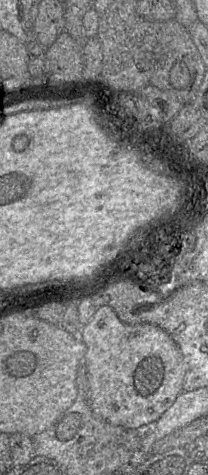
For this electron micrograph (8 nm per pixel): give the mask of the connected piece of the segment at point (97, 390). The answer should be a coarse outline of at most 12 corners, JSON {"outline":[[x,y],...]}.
{"outline":[[101,306],[83,327],[88,405],[156,422],[183,391],[183,356],[148,323]]}

